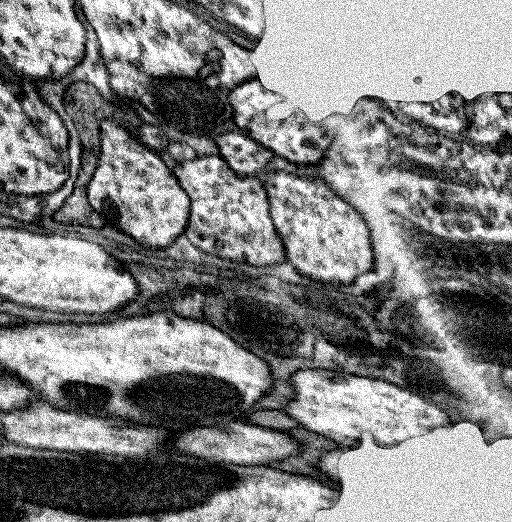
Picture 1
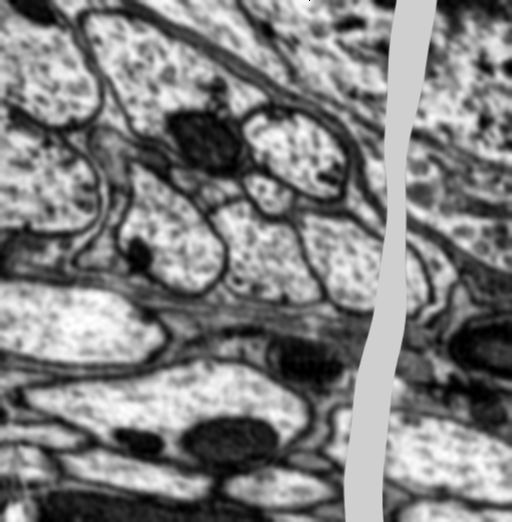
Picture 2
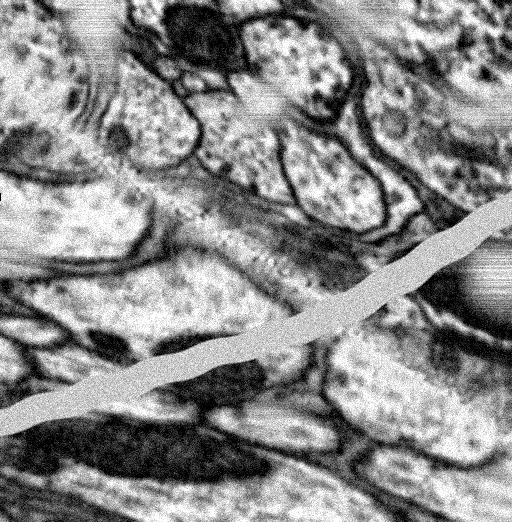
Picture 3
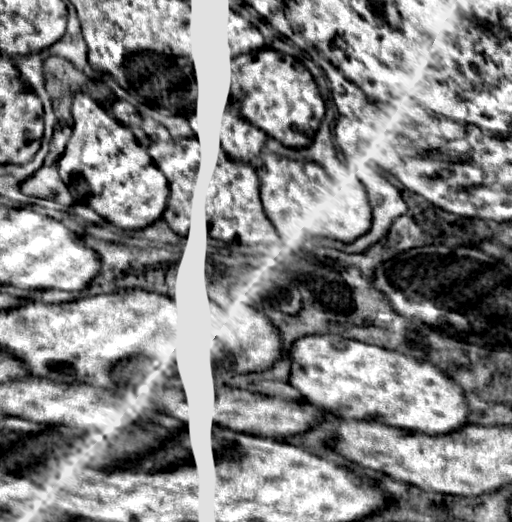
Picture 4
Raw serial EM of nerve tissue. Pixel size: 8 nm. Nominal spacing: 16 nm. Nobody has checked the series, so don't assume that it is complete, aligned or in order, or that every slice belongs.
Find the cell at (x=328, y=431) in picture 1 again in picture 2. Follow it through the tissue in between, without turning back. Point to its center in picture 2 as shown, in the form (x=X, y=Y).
(x=424, y=454)

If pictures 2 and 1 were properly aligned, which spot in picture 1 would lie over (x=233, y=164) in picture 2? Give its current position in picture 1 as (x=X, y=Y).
(x=211, y=124)

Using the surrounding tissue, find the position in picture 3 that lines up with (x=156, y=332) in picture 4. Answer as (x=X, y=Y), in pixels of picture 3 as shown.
(x=211, y=310)

